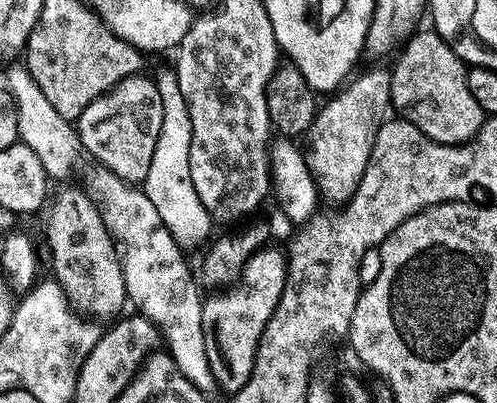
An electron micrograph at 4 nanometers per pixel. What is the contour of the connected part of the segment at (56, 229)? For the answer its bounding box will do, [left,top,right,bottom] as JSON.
[46,188,128,320]

